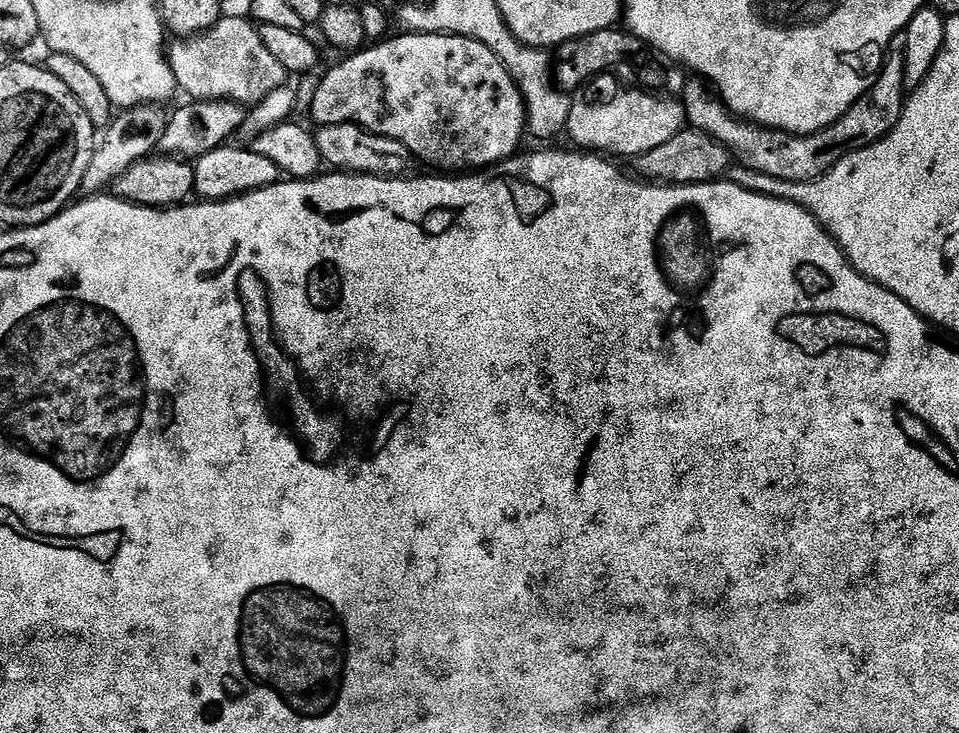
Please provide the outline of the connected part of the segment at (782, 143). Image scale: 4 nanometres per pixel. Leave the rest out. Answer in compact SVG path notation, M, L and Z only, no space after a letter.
M889 51L872 89L858 98L858 102L854 102L854 106L850 106L850 110L846 110L846 114L842 114L838 122L814 134L795 136L792 132L764 128L751 120L741 120L700 78L688 81L682 97L684 114L687 123L695 131L705 132L718 141L739 167L758 170L758 174L770 174L770 178L782 178L782 182L814 182L822 179L838 162L842 162L842 158L878 142L886 134L890 134L894 126L898 126L906 99L904 63L906 64L906 57L903 51Z

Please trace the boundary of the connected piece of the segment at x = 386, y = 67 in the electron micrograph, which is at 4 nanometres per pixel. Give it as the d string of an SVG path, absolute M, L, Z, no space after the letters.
M442 32L402 35L393 35L345 55L341 64L325 71L314 97L311 123L320 128L357 124L368 132L394 138L402 142L417 161L425 160L432 167L429 169L444 174L487 170L517 155L521 151L520 139L526 136L528 112L524 109L520 88L502 58L472 36L450 36Z

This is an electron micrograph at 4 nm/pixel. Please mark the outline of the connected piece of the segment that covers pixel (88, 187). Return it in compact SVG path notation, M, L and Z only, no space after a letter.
M139 104L133 108L125 108L107 125L108 133L96 145L96 152L90 158L90 166L80 183L80 192L85 197L103 193L130 166L140 160L147 160L159 149L162 134L166 134L169 113L159 104Z

